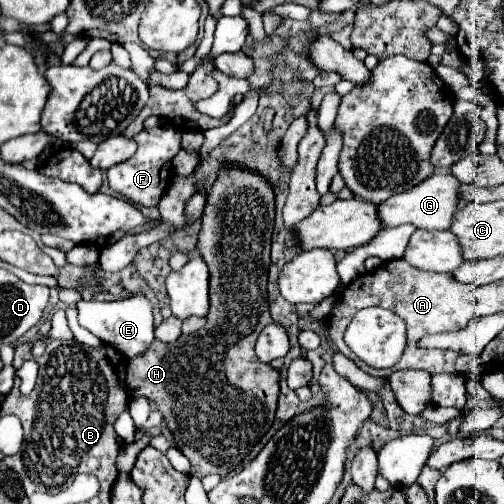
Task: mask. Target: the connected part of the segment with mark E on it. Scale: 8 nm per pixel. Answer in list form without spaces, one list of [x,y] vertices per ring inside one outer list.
[[[131,294],[131,298],[117,300],[117,302],[77,302],[79,310],[79,324],[95,334],[99,340],[113,346],[123,358],[141,356],[149,344],[155,340],[155,326],[153,326],[153,312],[151,302],[143,294]]]

